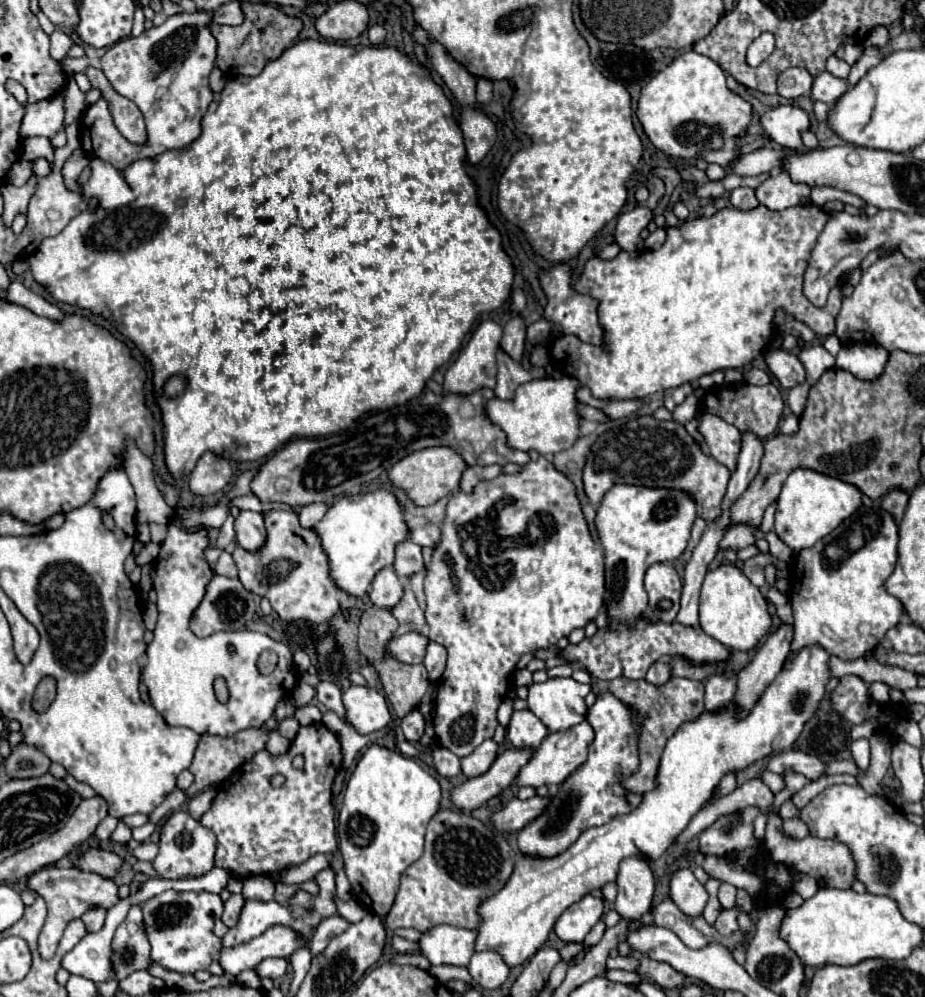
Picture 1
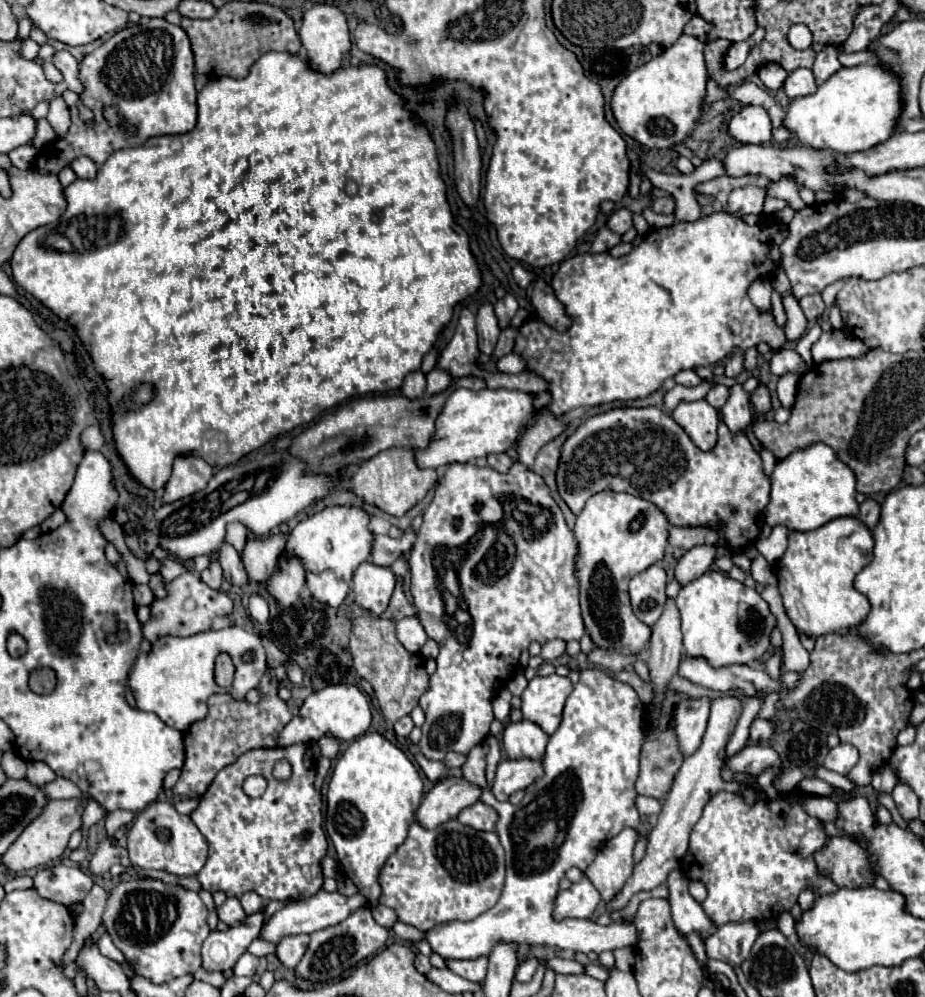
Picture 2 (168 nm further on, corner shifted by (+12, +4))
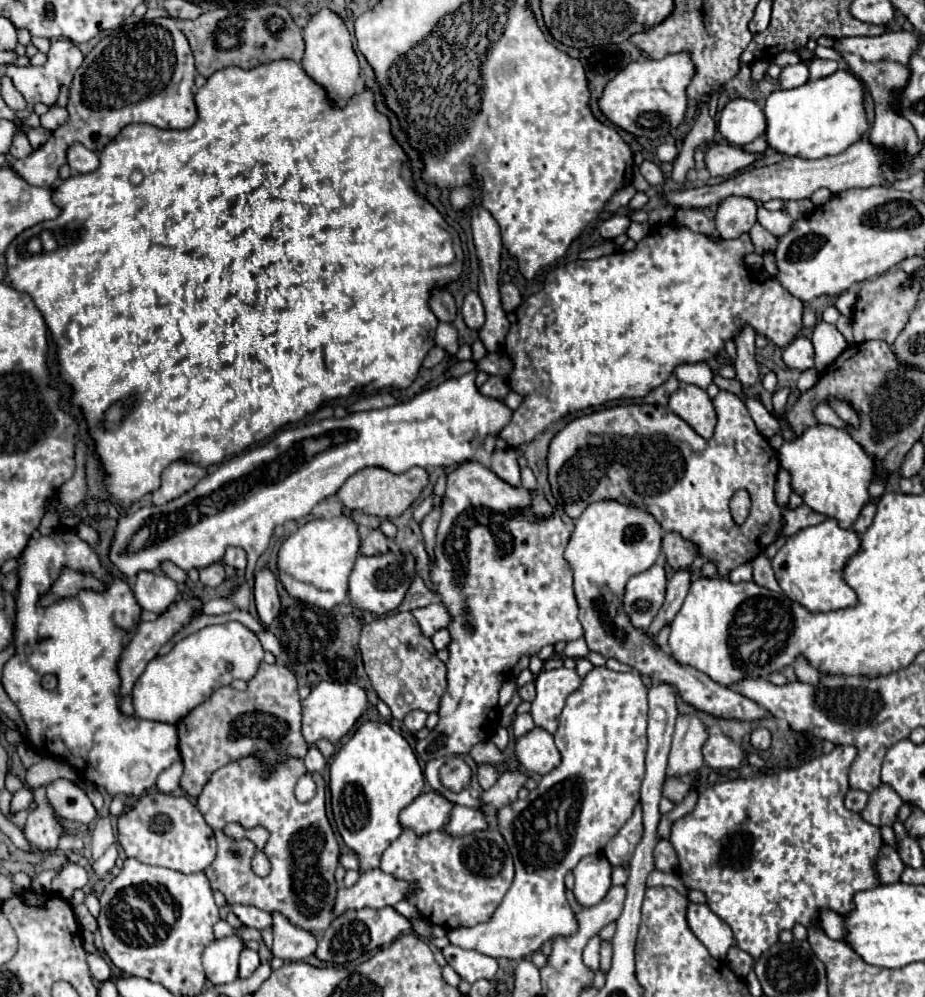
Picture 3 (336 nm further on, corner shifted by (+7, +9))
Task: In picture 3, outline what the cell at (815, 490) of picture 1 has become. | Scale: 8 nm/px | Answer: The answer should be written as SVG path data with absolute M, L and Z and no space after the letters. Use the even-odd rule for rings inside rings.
M825 424L807 428L803 436L783 442L779 464L791 474L791 490L797 492L811 510L839 520L843 528L851 528L861 508L869 502L867 488L873 480L871 458L843 430Z

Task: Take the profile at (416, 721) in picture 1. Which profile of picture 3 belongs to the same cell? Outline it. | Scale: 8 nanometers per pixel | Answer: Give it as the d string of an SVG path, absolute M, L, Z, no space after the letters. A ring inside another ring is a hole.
M413 710L413 712L409 712L409 714L405 716L403 724L405 724L405 728L409 728L411 732L417 732L417 730L421 730L421 728L425 726L425 720L427 720L427 714L425 714L423 710Z

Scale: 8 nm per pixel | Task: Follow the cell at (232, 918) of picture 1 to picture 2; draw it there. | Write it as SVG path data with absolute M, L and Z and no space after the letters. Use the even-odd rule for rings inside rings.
M234 897L226 899L226 903L222 907L218 907L218 917L220 917L220 921L224 921L230 927L242 925L242 921L246 921L246 913L244 913L240 901Z

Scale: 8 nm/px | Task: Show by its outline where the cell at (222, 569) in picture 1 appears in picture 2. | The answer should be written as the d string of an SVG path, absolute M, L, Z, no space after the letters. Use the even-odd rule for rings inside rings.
M214 559L214 561L208 565L208 569L204 569L204 571L200 573L200 579L202 579L208 587L212 587L212 589L220 589L220 583L222 583L222 567L220 567L220 563Z

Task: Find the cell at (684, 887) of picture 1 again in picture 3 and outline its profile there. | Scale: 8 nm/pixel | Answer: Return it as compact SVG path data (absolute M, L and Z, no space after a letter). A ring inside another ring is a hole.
M689 902L687 906L687 922L693 934L705 944L709 954L717 960L725 960L729 946L735 942L731 928L707 908L707 904Z

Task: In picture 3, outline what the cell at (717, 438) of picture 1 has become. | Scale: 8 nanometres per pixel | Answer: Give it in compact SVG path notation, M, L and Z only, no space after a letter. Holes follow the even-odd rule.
M683 384L669 398L669 410L675 412L679 418L683 418L705 440L713 436L715 424L717 424L717 414L715 414L713 402L705 390L693 386L693 384Z

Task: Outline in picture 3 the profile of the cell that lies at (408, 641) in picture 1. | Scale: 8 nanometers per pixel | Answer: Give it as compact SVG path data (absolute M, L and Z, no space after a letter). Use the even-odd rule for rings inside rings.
M441 602L431 603L429 606L425 606L425 608L417 608L411 614L415 616L421 634L427 636L427 638L431 638L437 630L445 628L447 620L449 620L447 610L441 606Z

